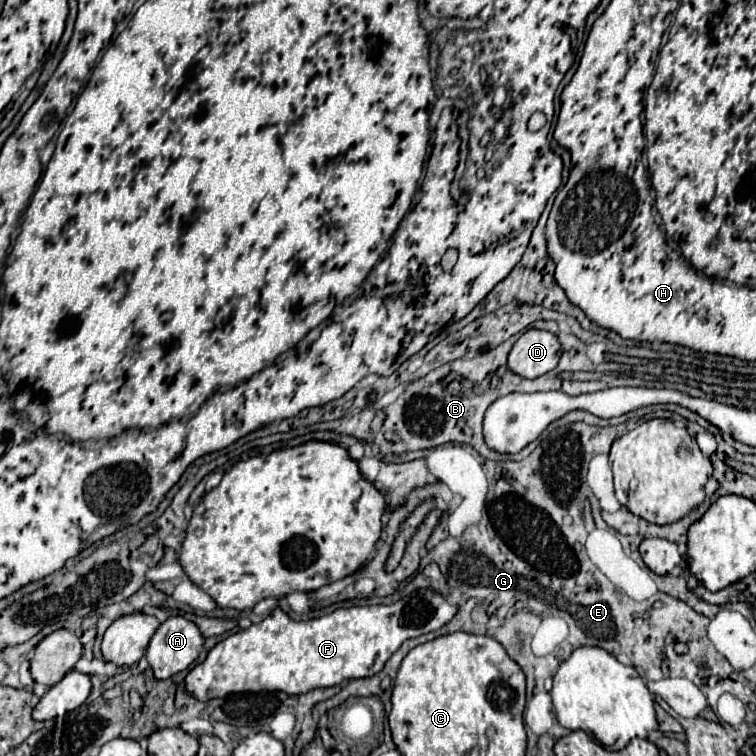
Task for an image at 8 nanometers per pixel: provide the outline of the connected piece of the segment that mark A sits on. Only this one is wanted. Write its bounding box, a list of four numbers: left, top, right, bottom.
[147,617,203,679]

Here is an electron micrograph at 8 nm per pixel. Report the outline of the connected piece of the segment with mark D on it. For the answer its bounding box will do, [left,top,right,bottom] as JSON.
[509,329,561,379]

